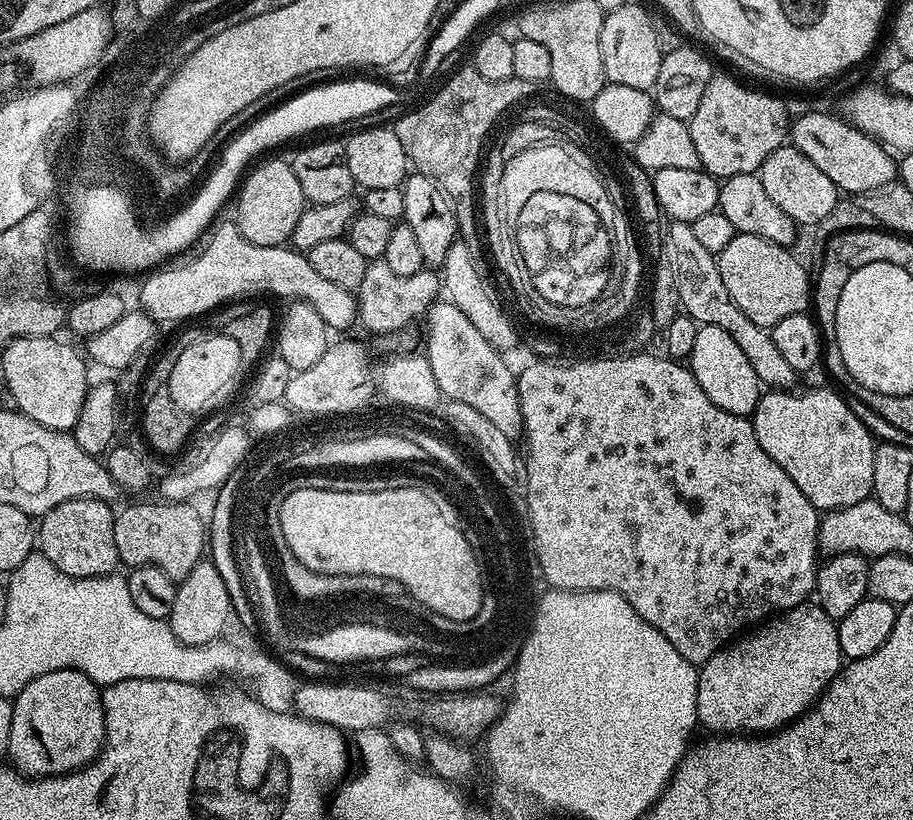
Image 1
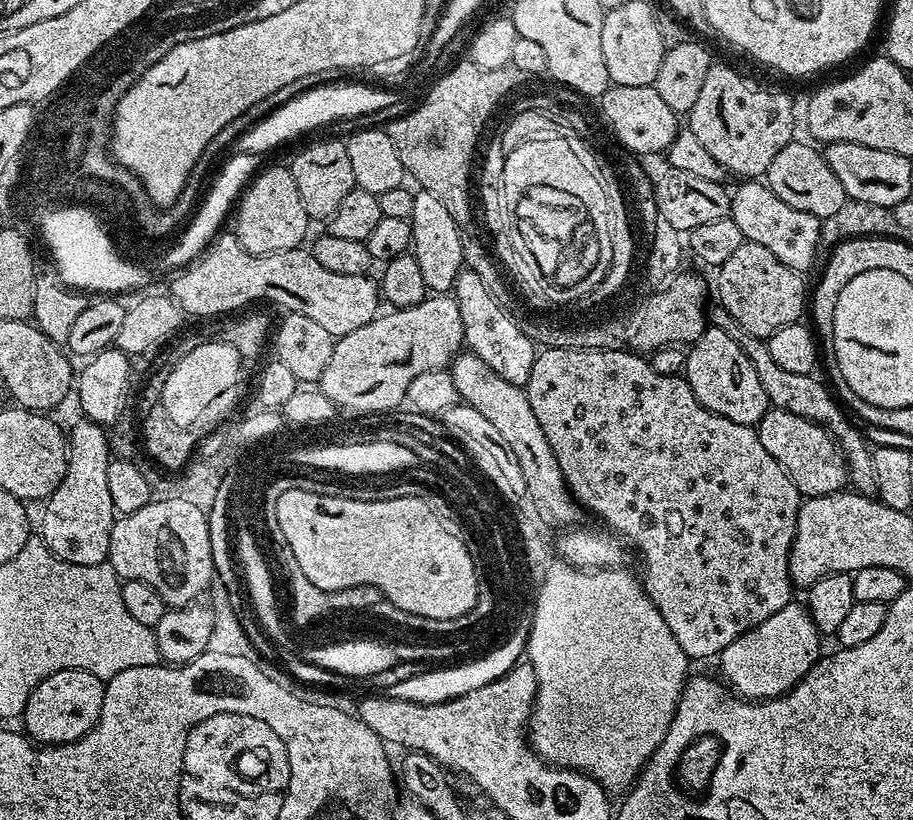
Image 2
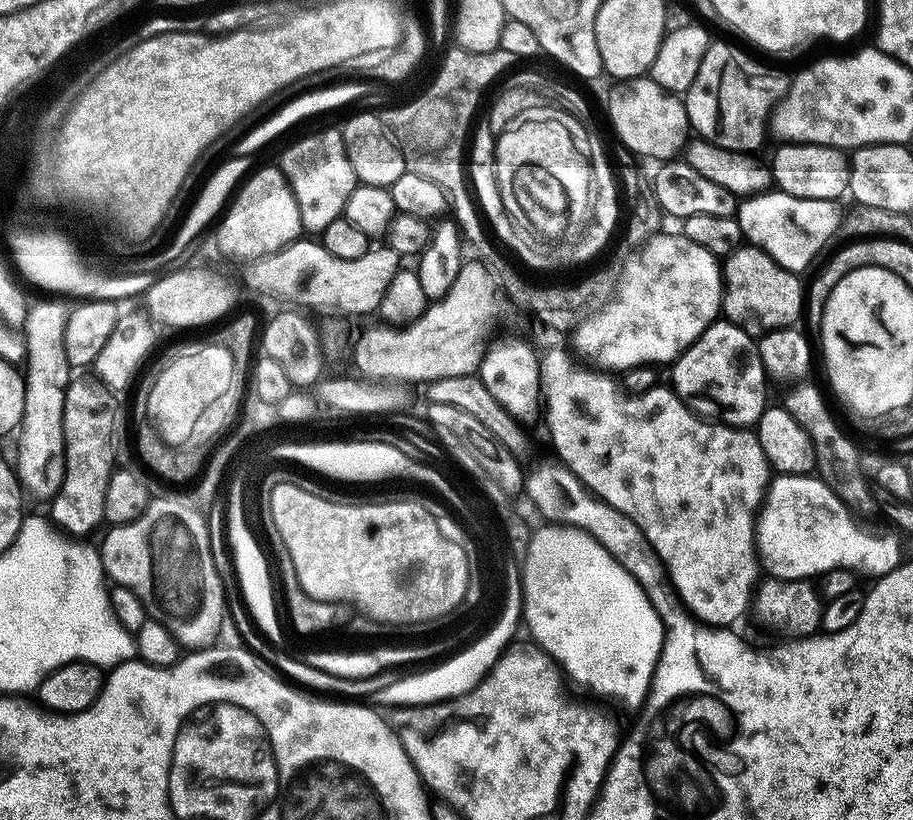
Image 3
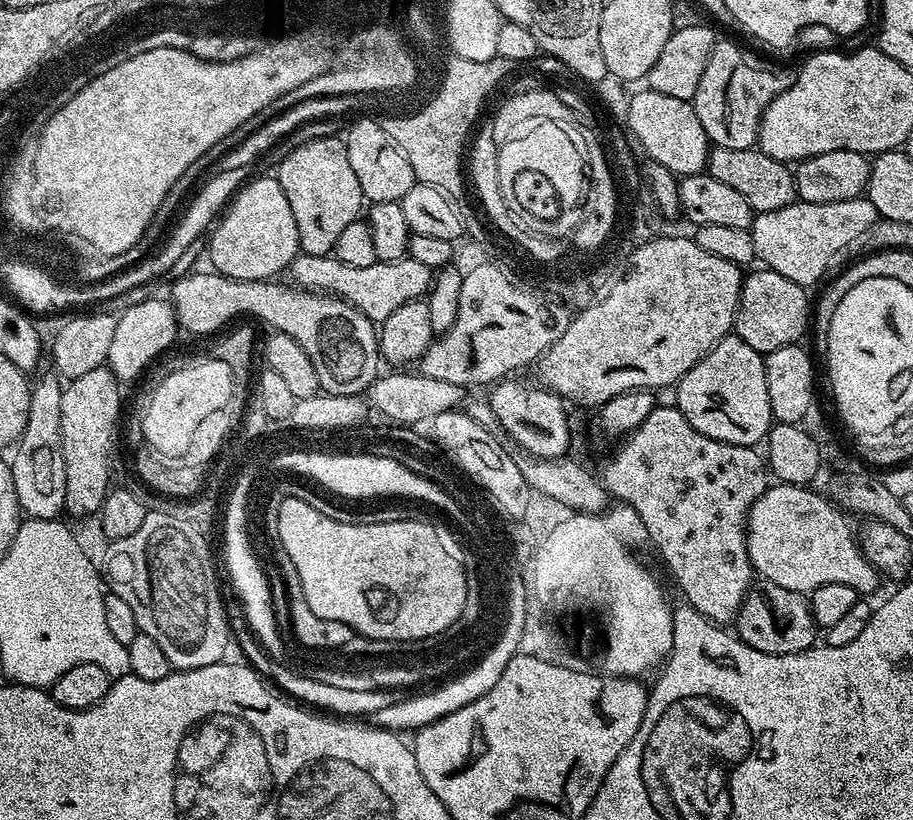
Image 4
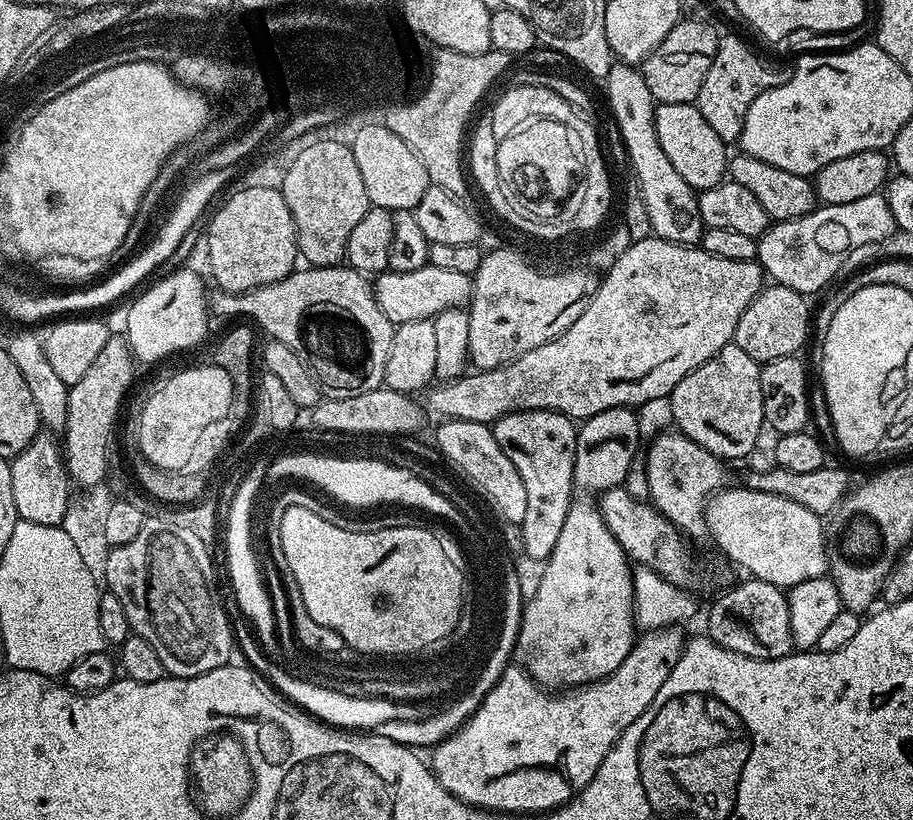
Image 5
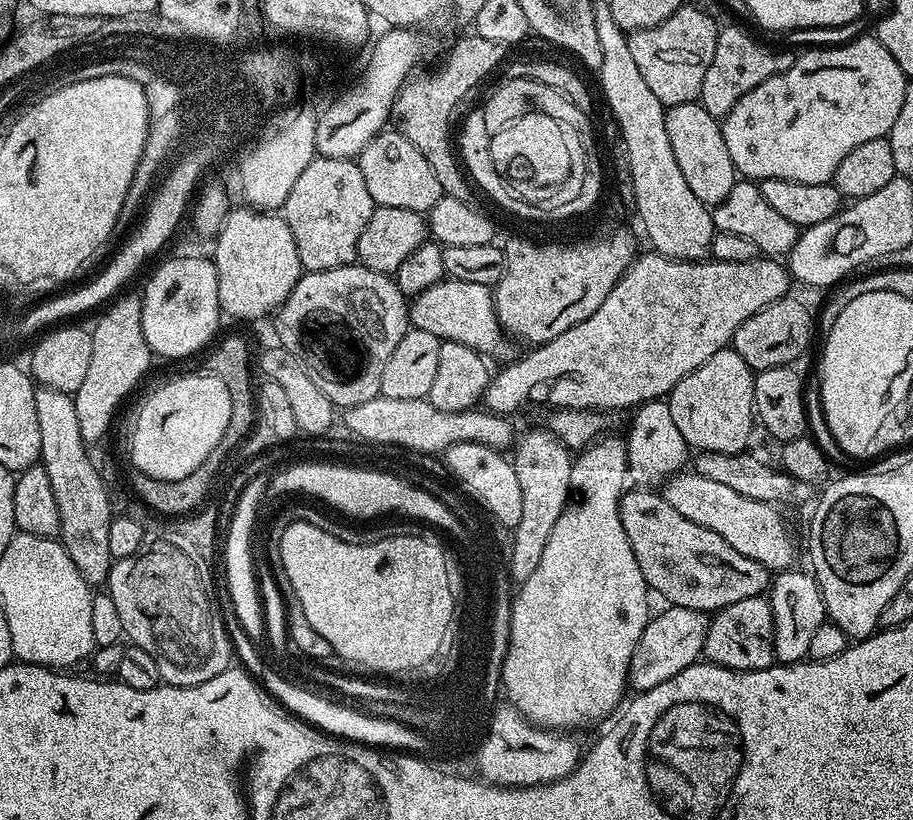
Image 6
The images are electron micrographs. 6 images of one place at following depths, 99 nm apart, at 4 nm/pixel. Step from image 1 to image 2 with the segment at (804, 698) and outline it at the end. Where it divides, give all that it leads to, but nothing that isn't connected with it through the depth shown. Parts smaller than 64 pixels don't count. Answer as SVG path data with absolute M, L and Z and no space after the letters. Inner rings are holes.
M799 602L787 604L722 649L719 675L735 695L745 700L759 702L783 696L821 659L820 639L822 633L807 607Z

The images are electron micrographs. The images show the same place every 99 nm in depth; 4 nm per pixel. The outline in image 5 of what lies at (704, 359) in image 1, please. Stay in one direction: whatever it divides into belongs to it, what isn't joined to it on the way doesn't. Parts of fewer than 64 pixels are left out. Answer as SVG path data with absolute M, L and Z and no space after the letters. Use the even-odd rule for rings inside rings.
M736 343L722 346L718 354L714 354L702 366L698 366L690 374L674 386L670 397L673 408L672 424L686 438L698 442L702 450L710 450L710 454L719 456L725 462L740 460L748 456L756 448L760 440L760 431L765 431L764 411L762 410L762 382L760 381L761 365L756 363L746 350L739 348Z

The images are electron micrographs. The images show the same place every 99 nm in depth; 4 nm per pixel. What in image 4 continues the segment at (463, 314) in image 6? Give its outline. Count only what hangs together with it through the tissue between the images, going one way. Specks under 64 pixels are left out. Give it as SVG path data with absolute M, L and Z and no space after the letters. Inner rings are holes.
M297 255L290 264L291 279L301 289L327 290L337 294L347 303L359 308L373 322L383 322L405 300L412 300L417 294L427 293L433 279L433 269L418 260L401 258L398 260L373 259L367 264L344 264L331 255Z

